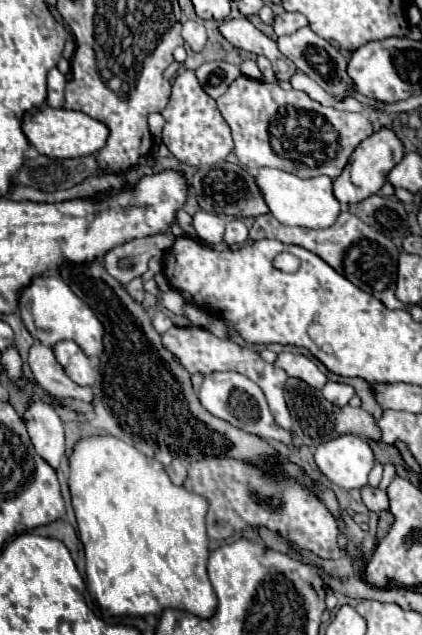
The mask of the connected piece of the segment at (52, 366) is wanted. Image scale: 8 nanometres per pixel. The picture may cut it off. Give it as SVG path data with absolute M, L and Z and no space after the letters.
M35 341L29 349L27 361L29 361L29 367L31 367L35 381L45 391L49 391L51 395L61 397L61 399L71 397L71 399L79 399L79 401L91 401L93 399L91 387L73 385L73 381L69 381L69 377L65 377L61 365L57 365L57 361L53 357L51 347Z

